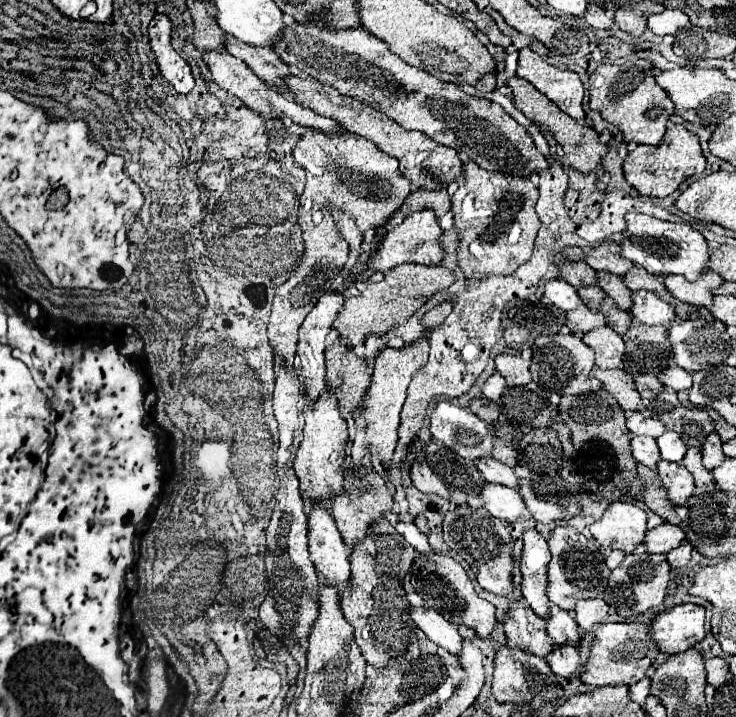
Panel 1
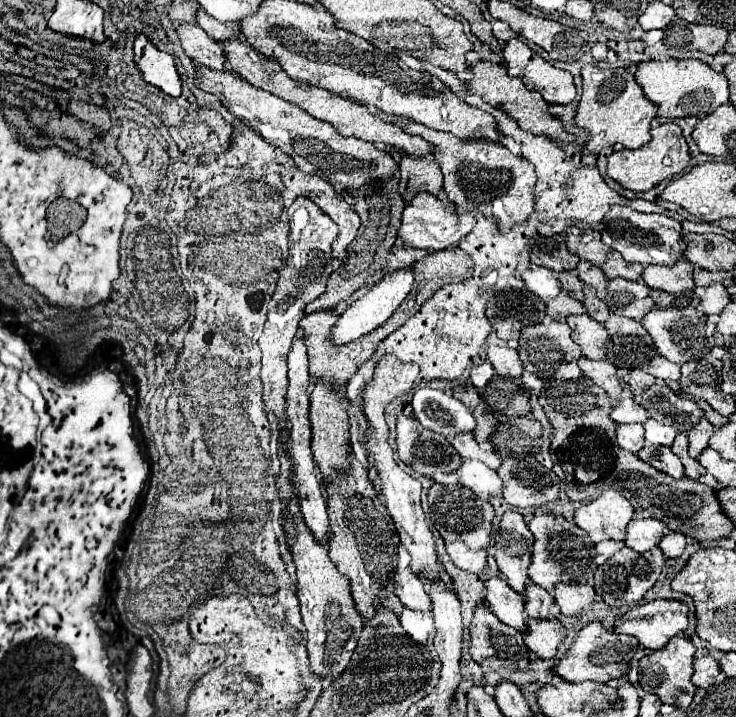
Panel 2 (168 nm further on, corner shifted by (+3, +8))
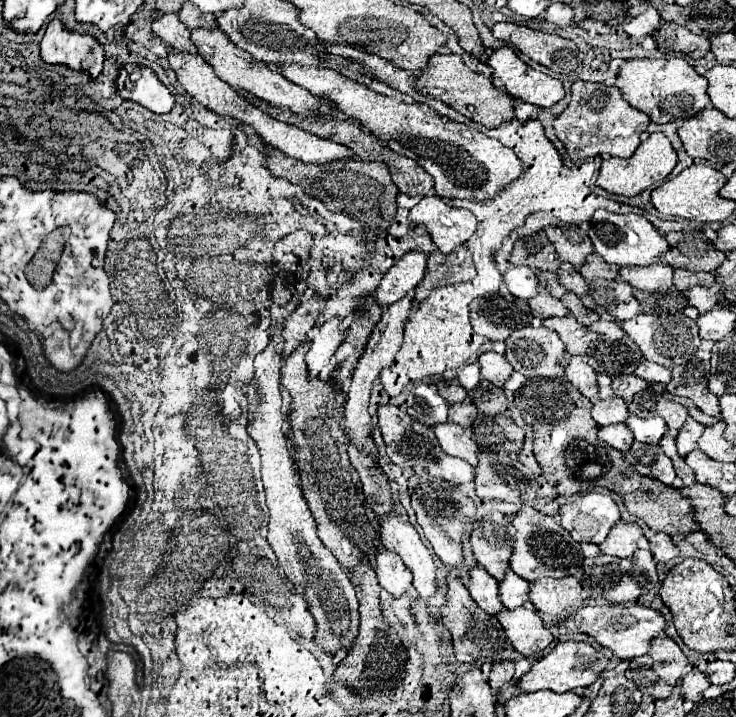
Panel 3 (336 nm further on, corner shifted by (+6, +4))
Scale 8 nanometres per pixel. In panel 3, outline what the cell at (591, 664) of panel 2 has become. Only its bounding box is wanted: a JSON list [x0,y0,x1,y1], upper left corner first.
[518,640,608,692]

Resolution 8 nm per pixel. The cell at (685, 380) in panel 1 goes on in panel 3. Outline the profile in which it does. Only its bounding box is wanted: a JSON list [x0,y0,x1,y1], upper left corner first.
[634,360,672,384]

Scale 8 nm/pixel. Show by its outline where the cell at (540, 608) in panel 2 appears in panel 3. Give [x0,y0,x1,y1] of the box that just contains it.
[500,570,530,610]

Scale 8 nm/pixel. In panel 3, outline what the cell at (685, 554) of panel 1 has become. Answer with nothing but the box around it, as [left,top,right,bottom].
[650,532,678,562]

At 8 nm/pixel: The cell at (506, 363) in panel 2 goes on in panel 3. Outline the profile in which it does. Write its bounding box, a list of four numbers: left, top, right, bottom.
[480,352,514,386]

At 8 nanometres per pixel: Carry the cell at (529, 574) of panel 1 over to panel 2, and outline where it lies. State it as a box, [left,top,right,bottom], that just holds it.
[493,512,533,592]

